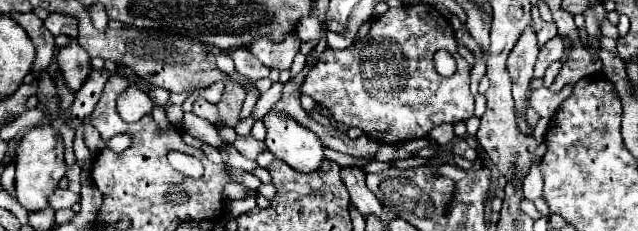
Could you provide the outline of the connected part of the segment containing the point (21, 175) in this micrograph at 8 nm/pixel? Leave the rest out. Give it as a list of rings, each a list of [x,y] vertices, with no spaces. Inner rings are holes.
[[[40,125],[32,127],[26,131],[16,147],[16,197],[18,203],[26,211],[40,211],[48,205],[48,195],[58,187],[58,181],[66,175],[66,165],[64,165],[64,143],[62,135],[50,127],[50,125]]]

